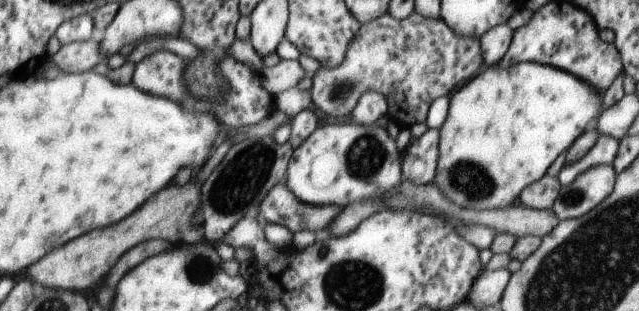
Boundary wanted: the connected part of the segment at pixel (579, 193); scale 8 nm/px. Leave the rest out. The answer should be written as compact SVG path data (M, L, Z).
M612 165L586 168L570 184L560 185L550 209L559 221L585 215L604 202L614 186L616 173Z

